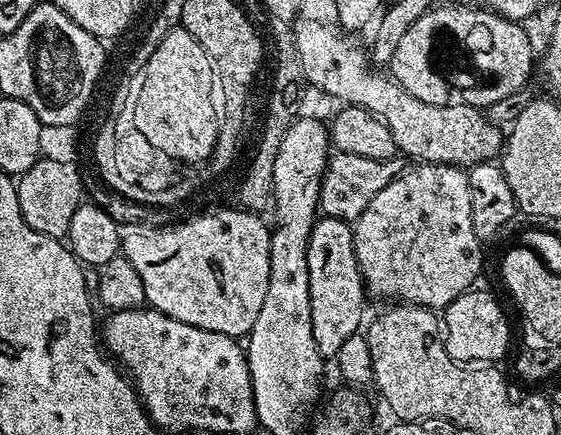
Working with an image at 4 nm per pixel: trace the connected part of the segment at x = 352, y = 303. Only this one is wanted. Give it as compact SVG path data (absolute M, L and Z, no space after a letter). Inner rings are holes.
M323 216L314 222L308 239L308 295L312 299L312 335L323 359L337 358L344 339L359 332L362 321L362 300L368 294L362 284L362 272L354 250L354 231L347 222Z

